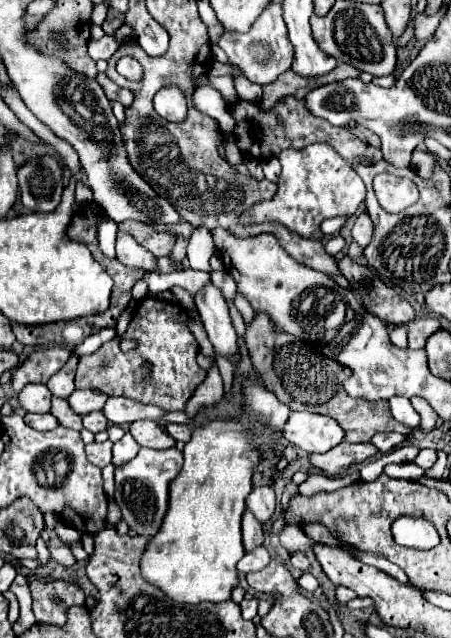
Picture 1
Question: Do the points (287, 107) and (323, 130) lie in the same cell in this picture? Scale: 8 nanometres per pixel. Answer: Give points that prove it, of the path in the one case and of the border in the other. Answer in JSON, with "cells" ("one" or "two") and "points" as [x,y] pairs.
{"cells":"one","points":[[306,116]]}

